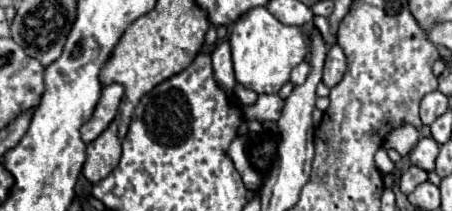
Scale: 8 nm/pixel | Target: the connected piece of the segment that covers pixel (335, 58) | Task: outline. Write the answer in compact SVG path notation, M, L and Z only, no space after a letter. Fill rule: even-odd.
M335 43L331 45L327 59L325 59L325 71L323 71L323 83L327 87L335 87L343 75L347 73L347 61L345 61L345 53L343 49Z

